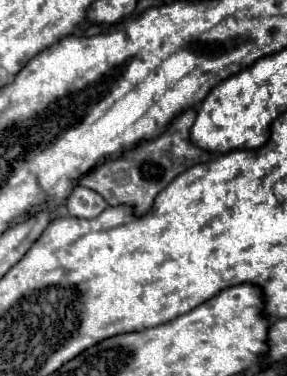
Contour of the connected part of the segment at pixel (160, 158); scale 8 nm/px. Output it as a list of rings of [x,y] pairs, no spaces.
[[[196,109],[184,111],[180,117],[176,117],[168,125],[168,129],[160,137],[156,137],[152,141],[142,141],[136,149],[124,153],[118,161],[108,161],[108,163],[92,169],[88,175],[84,175],[80,179],[80,185],[90,187],[96,193],[100,193],[110,207],[130,205],[130,207],[134,207],[136,215],[148,213],[154,203],[154,197],[176,175],[180,175],[182,171],[186,171],[188,167],[192,167],[196,163],[212,159],[212,155],[208,151],[202,151],[200,147],[196,147],[190,141],[190,129],[194,125],[194,119],[196,119]]]

